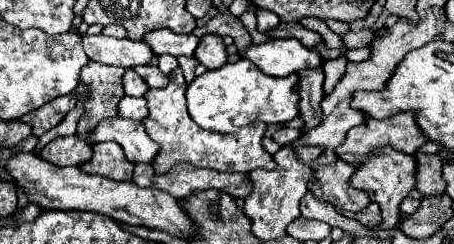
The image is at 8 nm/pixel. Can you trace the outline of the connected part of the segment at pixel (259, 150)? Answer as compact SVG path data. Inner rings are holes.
M173 69L169 75L169 85L165 89L149 89L145 93L147 107L149 107L149 119L143 121L149 137L161 145L161 151L157 153L153 167L155 173L163 175L171 171L175 165L189 163L199 169L213 169L219 173L249 173L257 167L261 169L275 169L273 157L263 151L263 137L267 131L265 123L251 123L241 127L237 133L223 135L223 133L213 133L201 129L187 113L187 103L185 103L185 89L187 83L183 79L181 69Z

